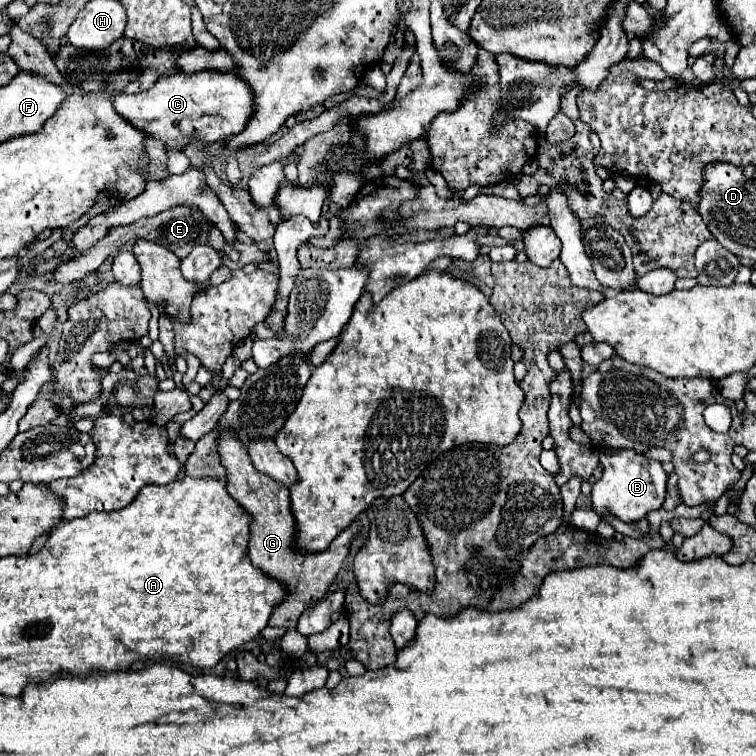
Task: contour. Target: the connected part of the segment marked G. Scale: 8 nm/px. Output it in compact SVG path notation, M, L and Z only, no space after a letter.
M221 429L217 437L217 453L221 457L221 465L227 469L227 491L229 495L243 505L243 509L251 515L251 539L249 539L249 559L251 563L261 569L271 579L277 579L285 585L287 597L277 605L271 613L269 627L283 627L283 629L295 629L301 613L315 605L333 583L337 571L341 569L343 559L349 553L349 543L359 531L359 523L353 523L345 531L341 531L333 543L321 551L321 553L295 553L293 551L293 535L295 535L295 521L291 515L291 501L289 501L289 489L281 485L279 481L273 481L273 477L265 477L263 473L257 473L253 463L249 461L247 447L239 441L237 435L233 435L231 429Z

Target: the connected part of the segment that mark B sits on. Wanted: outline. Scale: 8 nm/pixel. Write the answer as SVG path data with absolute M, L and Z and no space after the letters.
M605 449L599 453L603 475L593 483L593 511L597 515L613 515L623 523L641 521L649 511L655 511L663 505L667 473L661 463L643 463L643 455L625 449Z

